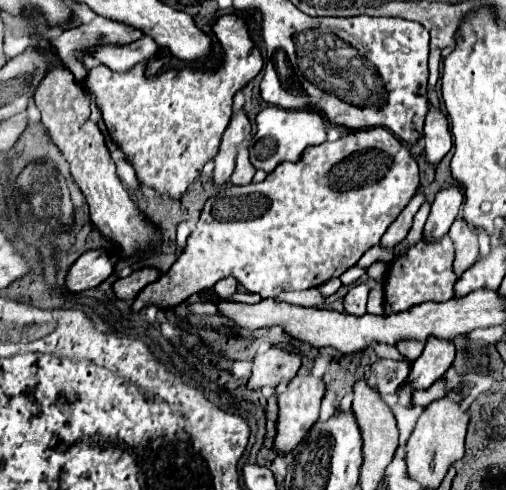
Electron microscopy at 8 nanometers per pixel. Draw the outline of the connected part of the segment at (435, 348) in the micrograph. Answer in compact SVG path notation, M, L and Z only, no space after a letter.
M426 340L424 352L418 360L412 362L410 374L404 380L412 390L414 388L430 388L438 378L444 376L444 372L450 368L454 360L454 346L448 340Z

